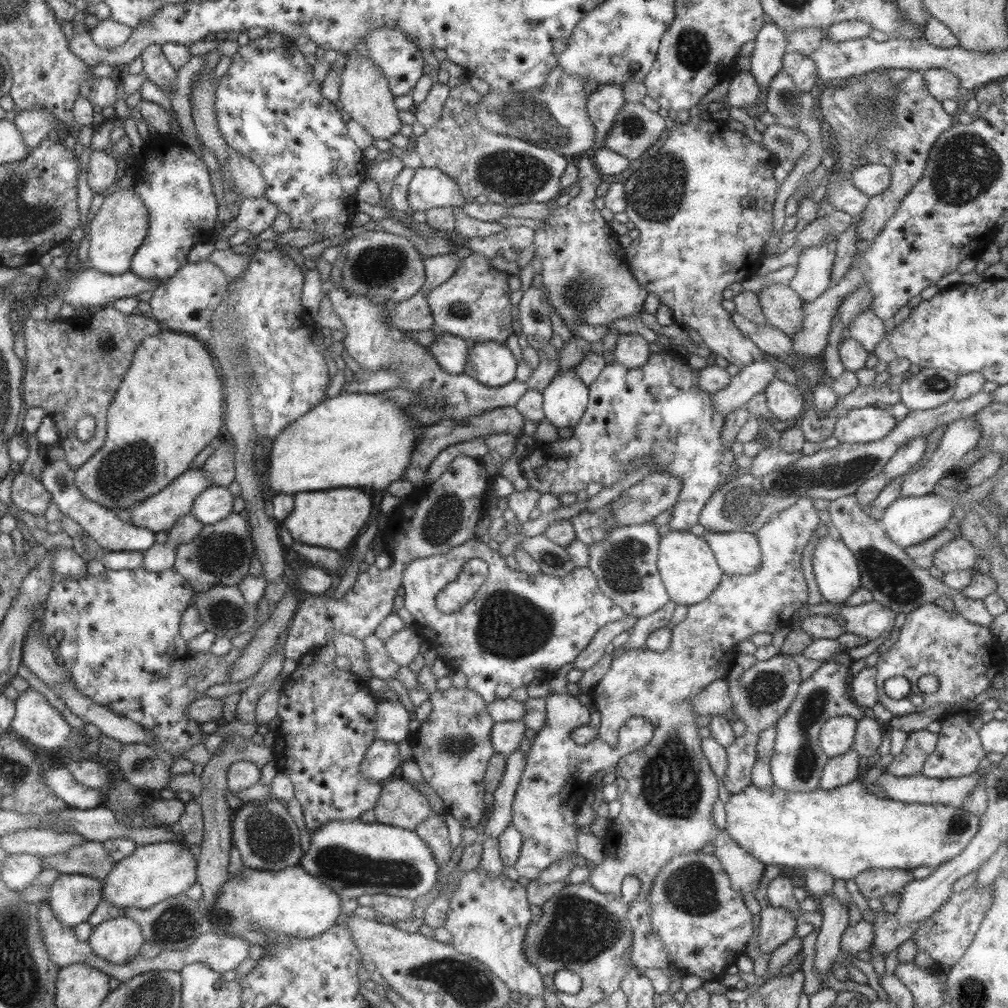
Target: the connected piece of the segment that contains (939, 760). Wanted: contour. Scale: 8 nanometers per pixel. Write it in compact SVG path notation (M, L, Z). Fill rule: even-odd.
M975 710L948 712L939 718L941 724L934 751L927 756L921 767L921 774L927 778L955 778L975 772L978 762L985 757L977 731L983 722Z

